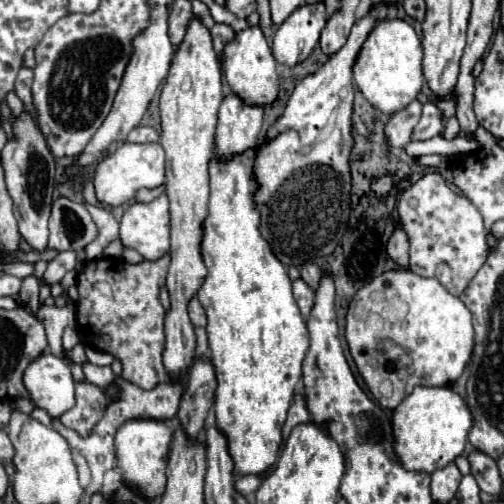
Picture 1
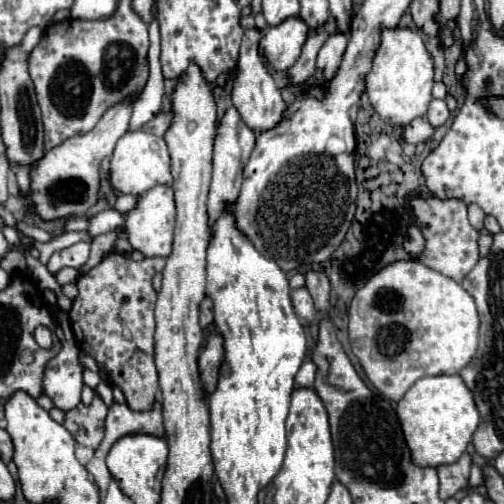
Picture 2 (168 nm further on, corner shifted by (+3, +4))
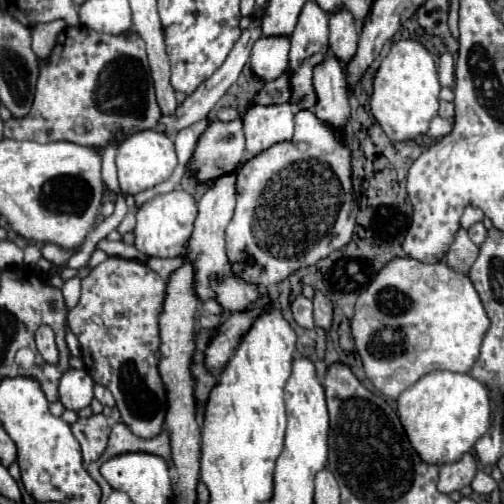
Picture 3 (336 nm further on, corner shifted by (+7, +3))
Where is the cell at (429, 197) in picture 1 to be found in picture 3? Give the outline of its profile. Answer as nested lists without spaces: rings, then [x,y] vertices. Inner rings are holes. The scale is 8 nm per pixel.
[[[458,229],[456,235],[454,235],[454,241],[450,243],[450,249],[442,255],[442,263],[448,265],[450,269],[458,271],[458,273],[468,273],[472,263],[476,261],[478,257],[478,245],[474,245],[468,237],[468,231],[466,229]]]

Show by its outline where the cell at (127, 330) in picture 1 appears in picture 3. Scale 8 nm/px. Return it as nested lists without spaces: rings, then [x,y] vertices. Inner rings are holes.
[[[108,257],[82,279],[82,297],[68,313],[84,365],[94,383],[112,391],[122,421],[138,437],[156,437],[164,425],[166,391],[158,375],[158,315],[166,281],[142,261]]]

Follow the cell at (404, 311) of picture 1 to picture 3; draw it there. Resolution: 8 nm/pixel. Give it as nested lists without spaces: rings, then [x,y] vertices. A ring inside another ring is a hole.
[[[398,257],[392,259],[358,295],[350,327],[366,377],[380,393],[396,399],[404,389],[414,385],[430,371],[446,369],[454,373],[466,373],[480,353],[480,343],[490,327],[490,321],[472,281],[466,275],[448,269],[444,263],[428,265],[412,257]]]

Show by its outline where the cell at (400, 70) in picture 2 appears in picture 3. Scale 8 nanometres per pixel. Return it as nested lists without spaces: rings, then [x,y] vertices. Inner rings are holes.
[[[400,39],[392,43],[390,51],[378,65],[370,109],[392,141],[406,141],[428,131],[428,123],[438,111],[438,93],[440,83],[432,55],[422,47],[422,43],[414,39]]]

